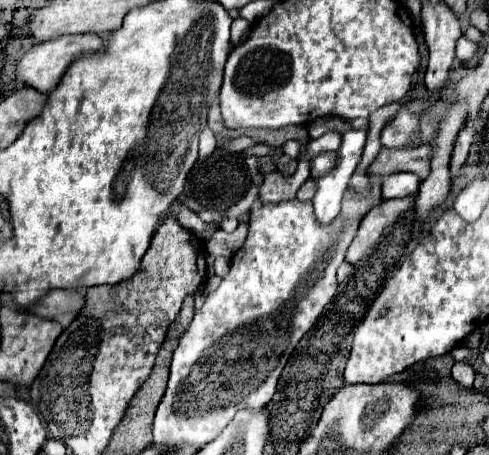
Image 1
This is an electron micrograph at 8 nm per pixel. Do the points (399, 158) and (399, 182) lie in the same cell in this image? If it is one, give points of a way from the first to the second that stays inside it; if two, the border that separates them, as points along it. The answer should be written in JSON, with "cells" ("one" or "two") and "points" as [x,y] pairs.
{"cells":"two","points":[[384,176],[391,176],[393,173],[409,172],[414,173],[416,176],[419,176],[422,180]]}

